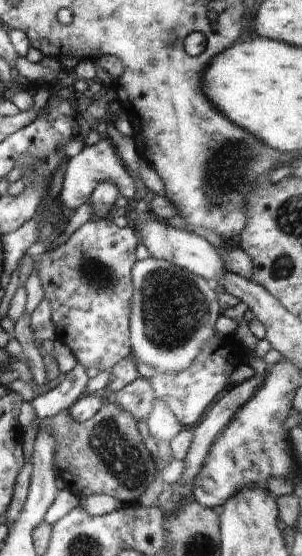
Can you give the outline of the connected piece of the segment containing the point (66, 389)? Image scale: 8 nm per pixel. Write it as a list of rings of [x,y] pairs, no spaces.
[[[77,363],[63,378],[63,382],[30,402],[39,420],[53,418],[65,410],[70,410],[85,394],[88,379],[86,369]]]

